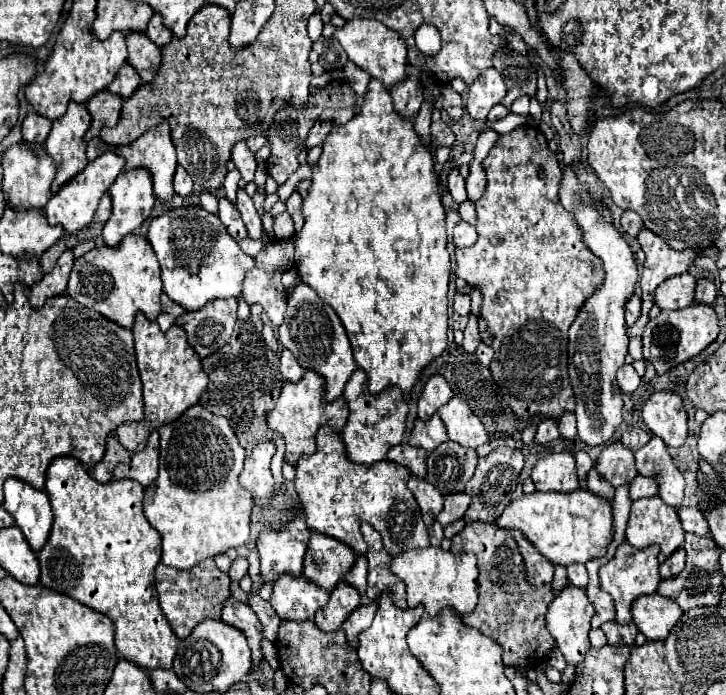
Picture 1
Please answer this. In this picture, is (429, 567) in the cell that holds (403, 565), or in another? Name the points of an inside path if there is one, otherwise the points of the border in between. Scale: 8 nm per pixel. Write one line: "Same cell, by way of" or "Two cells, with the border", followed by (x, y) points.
Same cell, by way of (416, 568)

